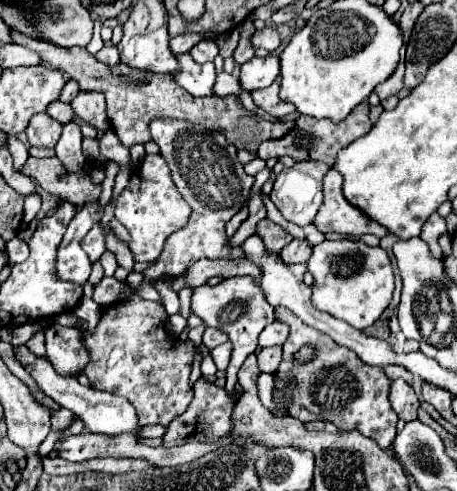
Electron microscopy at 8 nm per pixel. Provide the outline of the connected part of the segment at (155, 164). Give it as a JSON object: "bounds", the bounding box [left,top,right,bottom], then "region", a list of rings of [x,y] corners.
{"bounds":[114,154,190,262],"region":[[[160,154],[144,156],[142,164],[134,170],[130,182],[114,200],[114,204],[114,218],[130,232],[134,262],[154,262],[160,256],[166,238],[180,230],[190,218],[190,208],[186,200],[176,192],[176,186],[170,178],[170,168]]]}

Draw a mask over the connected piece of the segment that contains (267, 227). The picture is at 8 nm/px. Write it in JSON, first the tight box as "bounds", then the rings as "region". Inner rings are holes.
{"bounds":[256,218,292,254],"region":[[[268,218],[263,219],[257,225],[256,234],[264,240],[264,246],[270,254],[280,254],[280,250],[292,242],[292,236]]]}

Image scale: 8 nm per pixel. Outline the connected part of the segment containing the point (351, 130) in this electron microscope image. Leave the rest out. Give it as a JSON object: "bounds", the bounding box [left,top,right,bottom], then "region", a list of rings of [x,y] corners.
{"bounds":[258,100,372,166],"region":[[[364,100],[364,104],[360,104],[360,108],[356,108],[356,112],[352,112],[352,116],[346,116],[346,120],[342,120],[338,124],[334,124],[332,120],[316,120],[312,116],[300,116],[296,120],[294,130],[288,136],[260,144],[258,156],[262,160],[292,156],[294,160],[320,160],[320,162],[326,162],[328,166],[332,166],[336,160],[336,154],[340,150],[344,150],[348,144],[352,144],[354,140],[358,140],[360,136],[370,132],[372,122],[368,126],[368,110],[370,110],[370,104],[368,104],[368,100]]]}

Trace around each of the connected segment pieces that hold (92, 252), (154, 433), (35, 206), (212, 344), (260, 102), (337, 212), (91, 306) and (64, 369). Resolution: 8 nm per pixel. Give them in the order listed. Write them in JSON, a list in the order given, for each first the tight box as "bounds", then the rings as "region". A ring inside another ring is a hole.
[{"bounds":[80,223,106,262],"region":[[[98,223],[95,224],[88,232],[88,236],[82,238],[80,244],[92,262],[100,260],[100,256],[106,252],[106,240],[104,240],[104,232],[101,226]]]},{"bounds":[136,425,166,438],"region":[[[162,425],[144,426],[142,430],[136,435],[139,438],[158,438],[162,437],[166,431],[166,427]]]},{"bounds":[24,194,40,224],"region":[[[38,194],[28,196],[26,202],[24,202],[24,222],[30,224],[36,218],[38,212],[40,212],[40,196]]]},{"bounds":[202,328,228,350],"region":[[[206,328],[204,334],[202,334],[202,344],[204,344],[208,350],[216,348],[218,344],[222,344],[222,342],[226,342],[226,340],[228,340],[228,336],[224,336],[222,332],[216,332],[216,328]]]},{"bounds":[252,82,296,118],"region":[[[274,82],[272,86],[268,88],[262,88],[262,90],[256,90],[252,92],[252,98],[254,98],[254,104],[258,108],[262,108],[266,114],[270,116],[276,116],[276,118],[282,118],[286,114],[292,114],[296,108],[292,104],[284,104],[280,98],[278,98],[278,90],[280,90],[280,84]]]},{"bounds":[312,168,386,236],"region":[[[330,168],[324,174],[322,180],[322,190],[324,190],[324,202],[314,216],[312,224],[322,232],[338,232],[338,234],[350,234],[350,236],[362,236],[362,234],[376,234],[376,236],[386,236],[384,228],[380,224],[372,224],[366,216],[360,216],[348,200],[344,200],[344,194],[340,192],[340,174]]]},{"bounds":[73,296,101,333],"region":[[[83,296],[73,312],[80,320],[87,322],[86,331],[92,333],[95,330],[101,315],[99,306],[92,298]]]},{"bounds":[44,324,90,376],"region":[[[52,324],[44,332],[46,352],[54,370],[62,376],[78,376],[90,362],[84,346],[84,332],[80,328],[66,328]]]}]

